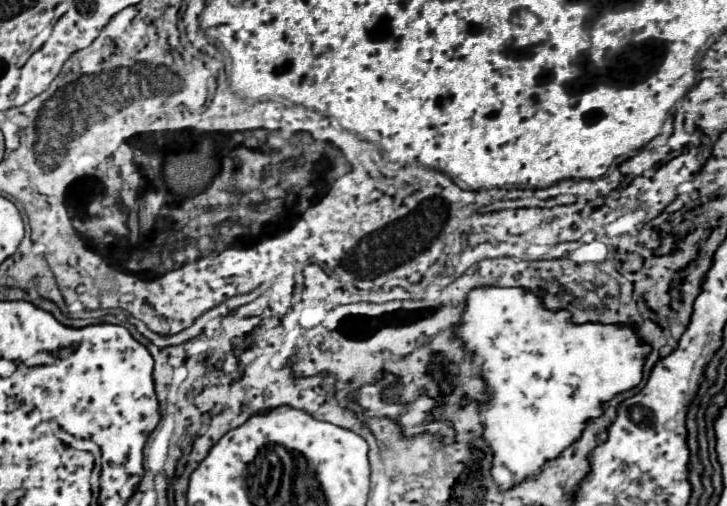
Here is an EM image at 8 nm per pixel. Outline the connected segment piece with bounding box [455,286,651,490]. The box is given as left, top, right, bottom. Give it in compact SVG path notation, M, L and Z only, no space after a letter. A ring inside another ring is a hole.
M499 286L473 288L467 294L463 316L461 316L459 324L455 324L455 338L459 338L463 342L463 348L467 350L467 354L471 358L481 358L483 360L481 378L485 380L487 400L479 402L479 416L481 416L481 424L483 424L483 440L487 442L487 446L493 450L493 456L495 456L495 464L491 468L491 476L493 476L495 484L499 484L499 488L503 488L503 490L513 488L515 484L521 484L523 480L529 480L533 476L539 476L539 472L541 472L545 462L555 460L555 456L559 456L565 448L569 448L575 440L579 440L579 436L583 434L583 428L589 424L589 420L603 416L603 404L607 404L611 398L615 398L617 394L621 394L625 390L633 390L643 378L643 366L645 366L645 360L647 360L647 356L651 352L651 346L639 340L639 336L637 336L633 326L595 324L595 322L575 324L571 320L571 312L569 310L553 312L553 310L545 308L543 306L543 296L545 296L545 290L533 292L533 290L527 290L527 288L499 288Z

